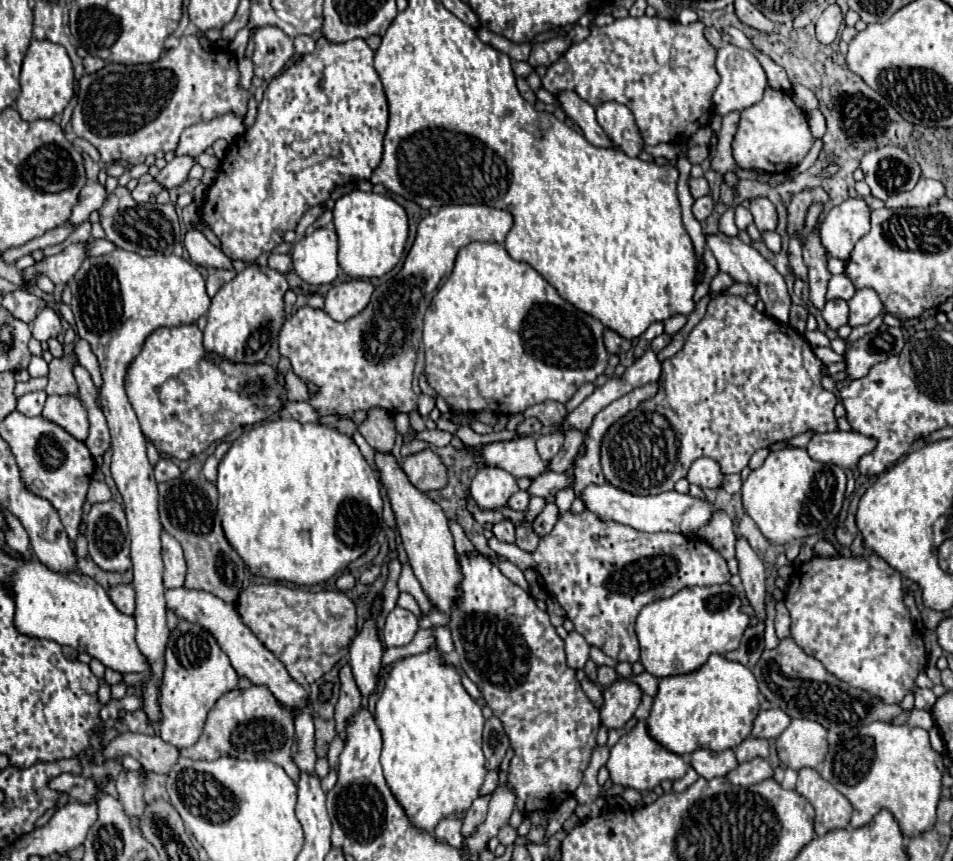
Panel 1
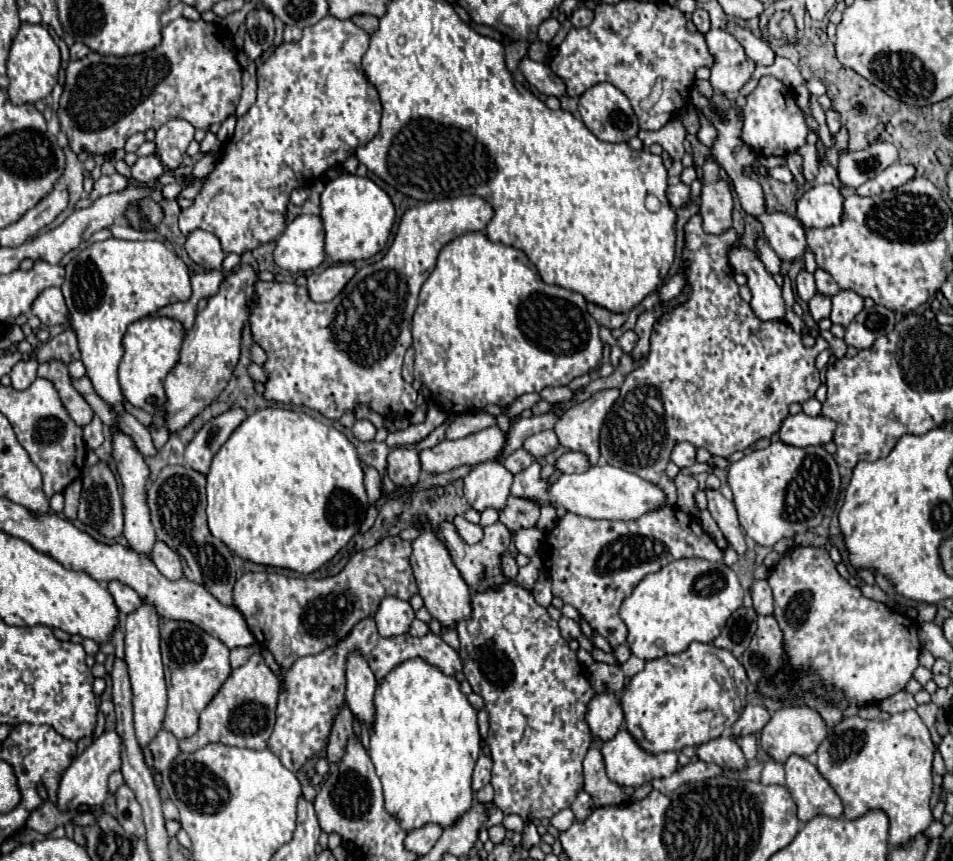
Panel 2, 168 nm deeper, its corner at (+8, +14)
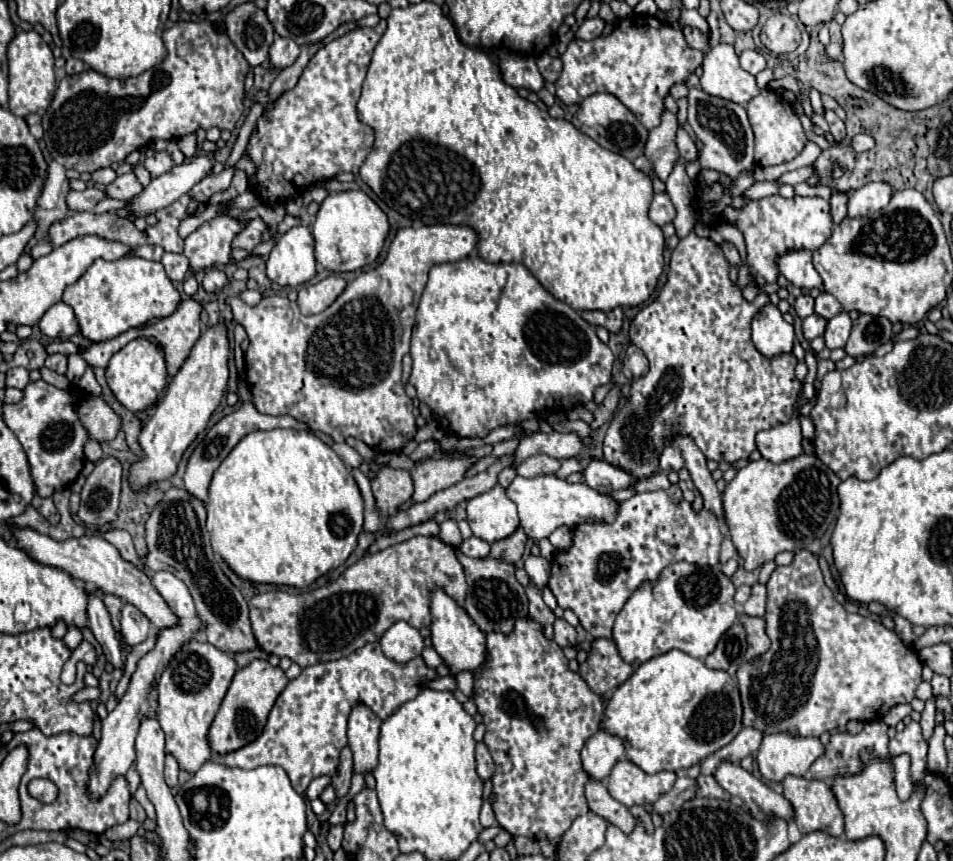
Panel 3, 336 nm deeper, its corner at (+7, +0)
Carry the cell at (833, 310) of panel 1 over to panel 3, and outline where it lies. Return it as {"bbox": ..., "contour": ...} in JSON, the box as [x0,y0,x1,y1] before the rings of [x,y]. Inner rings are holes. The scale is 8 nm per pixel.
{"bbox":[803,314,827,340],"contour":[[[817,314],[807,316],[807,318],[803,320],[803,336],[805,336],[807,340],[813,340],[813,338],[817,338],[817,336],[823,336],[825,326],[827,326],[827,320],[825,320],[825,318],[821,318],[821,316],[817,316]]]}

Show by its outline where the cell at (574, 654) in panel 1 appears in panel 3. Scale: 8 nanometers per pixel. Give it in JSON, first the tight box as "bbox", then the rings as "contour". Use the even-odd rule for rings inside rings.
{"bbox":[553,618,577,648],"contour":[[[557,618],[553,624],[553,640],[561,648],[563,646],[575,646],[577,644],[577,632],[565,618]]]}

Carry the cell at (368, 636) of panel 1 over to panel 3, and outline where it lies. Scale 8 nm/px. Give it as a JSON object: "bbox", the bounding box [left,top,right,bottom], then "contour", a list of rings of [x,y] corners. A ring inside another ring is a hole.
{"bbox":[349,704,381,774],"contour":[[[357,704],[349,716],[349,748],[353,752],[353,770],[357,774],[373,772],[377,766],[377,738],[381,720],[363,704]]]}

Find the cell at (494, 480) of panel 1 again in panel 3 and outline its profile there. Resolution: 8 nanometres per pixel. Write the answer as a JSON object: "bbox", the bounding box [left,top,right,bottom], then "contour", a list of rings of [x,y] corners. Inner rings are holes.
{"bbox":[467,484,519,544],"contour":[[[499,484],[469,500],[467,522],[473,534],[489,544],[509,538],[519,528],[517,508],[505,496],[505,488]]]}

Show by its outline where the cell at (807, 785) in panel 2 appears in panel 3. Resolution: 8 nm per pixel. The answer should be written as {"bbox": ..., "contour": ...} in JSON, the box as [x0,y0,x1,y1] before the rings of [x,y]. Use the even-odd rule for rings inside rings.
{"bbox":[783,776,843,836],"contour":[[[787,776],[783,796],[793,804],[795,824],[803,834],[821,830],[831,836],[843,836],[843,812],[825,782]]]}

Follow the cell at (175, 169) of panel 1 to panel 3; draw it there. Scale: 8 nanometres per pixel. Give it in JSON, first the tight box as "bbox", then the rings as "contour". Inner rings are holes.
{"bbox":[105,172,143,200],"contour":[[[133,172],[129,174],[123,174],[123,176],[117,176],[111,184],[107,184],[105,188],[105,196],[109,198],[123,198],[123,200],[129,200],[133,196],[137,196],[143,188],[139,184],[139,180],[135,178]]]}

